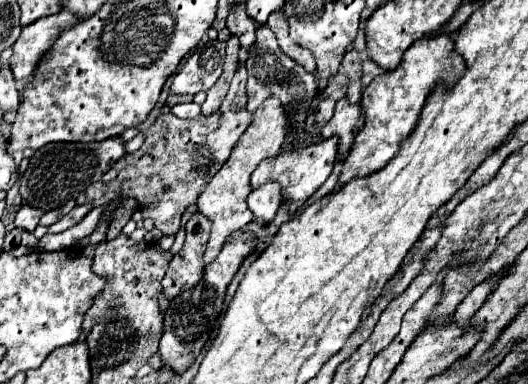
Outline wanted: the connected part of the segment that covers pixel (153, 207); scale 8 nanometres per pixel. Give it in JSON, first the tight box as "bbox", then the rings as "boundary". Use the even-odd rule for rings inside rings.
{"bbox":[78,62,252,236],"boundary":[[[240,62],[238,70],[232,78],[232,86],[226,94],[226,100],[222,102],[222,108],[214,116],[208,116],[208,118],[196,116],[192,120],[180,120],[174,114],[160,114],[156,118],[156,122],[150,126],[150,130],[144,134],[144,144],[140,146],[140,150],[136,150],[134,154],[126,154],[126,156],[122,156],[122,160],[112,164],[112,168],[102,176],[102,180],[92,184],[90,188],[86,188],[86,192],[82,192],[82,196],[78,196],[78,204],[102,206],[102,204],[114,200],[116,196],[134,198],[138,202],[138,210],[142,212],[144,218],[152,218],[154,226],[158,230],[162,230],[166,236],[176,234],[180,228],[180,218],[182,218],[184,210],[188,208],[190,202],[194,202],[200,196],[200,192],[206,188],[206,184],[212,180],[212,176],[230,158],[236,142],[246,132],[250,122],[252,122],[252,114],[246,110],[246,68]]]}

